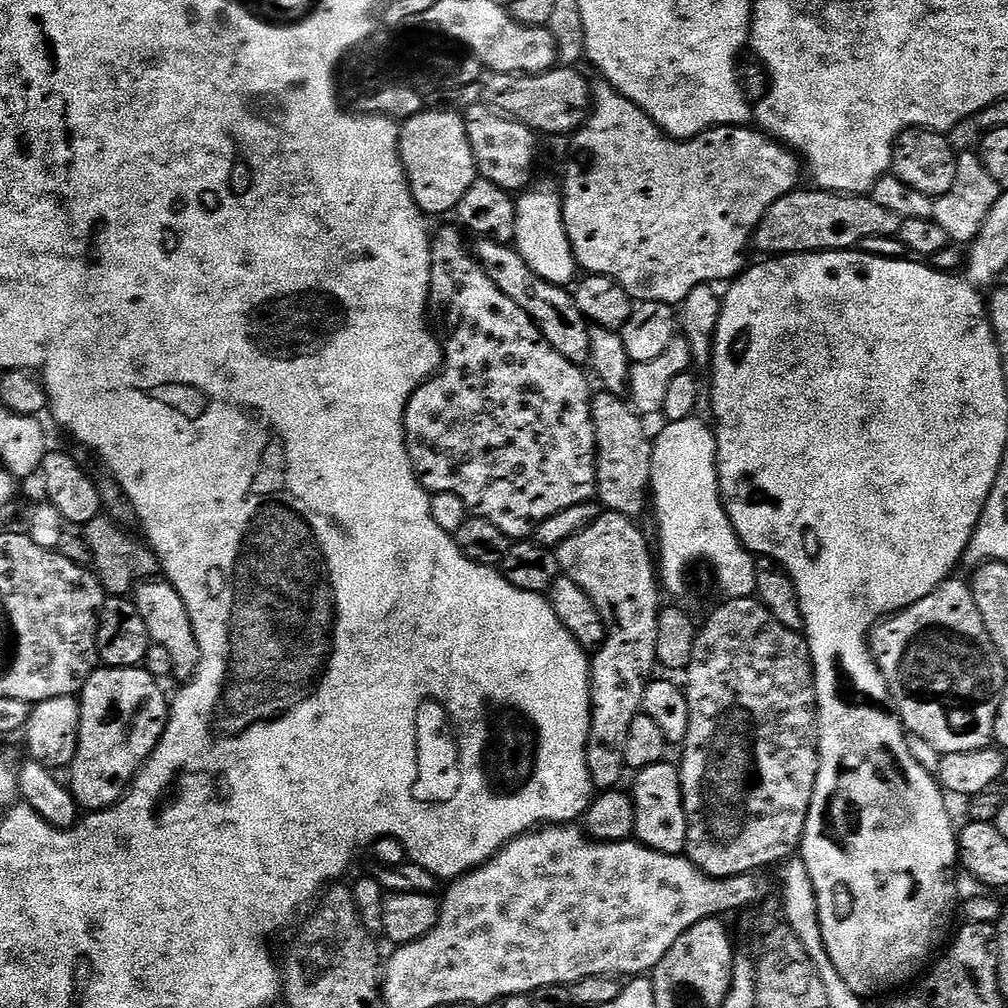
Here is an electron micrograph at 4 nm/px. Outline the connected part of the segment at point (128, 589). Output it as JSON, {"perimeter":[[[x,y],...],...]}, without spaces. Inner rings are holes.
{"perimeter":[[[101,514],[98,518],[94,518],[94,522],[85,524],[82,528],[82,535],[86,546],[90,546],[92,568],[108,596],[131,597],[139,584],[153,579],[160,572],[160,559],[157,558],[155,552],[152,551],[151,547],[141,537],[140,541],[138,537],[131,536],[128,531],[127,527],[121,526],[107,514]]]}

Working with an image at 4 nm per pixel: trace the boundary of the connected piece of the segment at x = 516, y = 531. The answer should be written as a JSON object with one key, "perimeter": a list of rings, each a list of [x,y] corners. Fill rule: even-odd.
{"perimeter":[[[459,227],[444,228],[440,233],[432,236],[432,265],[430,266],[430,294],[428,295],[428,310],[433,321],[440,323],[438,327],[438,336],[442,341],[442,367],[432,379],[427,380],[425,384],[410,398],[410,402],[406,406],[406,414],[404,415],[404,441],[408,447],[410,454],[410,462],[414,474],[418,478],[418,482],[430,494],[441,492],[442,494],[454,494],[458,498],[462,498],[462,502],[466,502],[469,513],[473,516],[480,516],[486,522],[491,522],[494,526],[498,526],[498,530],[502,530],[502,534],[513,538],[528,538],[536,531],[536,527],[540,525],[546,518],[550,518],[554,514],[562,514],[562,510],[570,510],[570,506],[578,506],[579,504],[589,503],[596,496],[596,435],[594,434],[594,422],[592,421],[592,398],[593,389],[588,389],[589,377],[586,375],[583,367],[572,364],[566,358],[562,358],[562,354],[558,354],[554,350],[554,346],[550,346],[550,342],[546,342],[546,338],[538,330],[538,326],[526,314],[526,310],[522,310],[522,306],[518,306],[518,302],[510,302],[510,298],[506,298],[506,294],[502,294],[502,290],[498,290],[498,286],[494,286],[494,282],[485,274],[484,268],[476,259],[470,244],[464,241],[465,233]]]}

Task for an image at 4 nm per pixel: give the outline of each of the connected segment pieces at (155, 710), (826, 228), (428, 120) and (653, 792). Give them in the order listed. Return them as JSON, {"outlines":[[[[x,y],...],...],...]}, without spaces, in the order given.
{"outlines":[[[[144,666],[97,667],[80,693],[80,741],[70,766],[70,791],[84,810],[111,808],[123,800],[168,725],[169,697]]],[[[797,190],[778,198],[770,210],[762,218],[762,222],[752,235],[751,247],[761,252],[761,257],[775,258],[778,256],[795,256],[798,252],[842,252],[855,249],[863,240],[879,242],[889,238],[896,238],[900,235],[899,216],[894,215],[890,210],[882,210],[878,202],[874,202],[871,195],[845,196],[842,192],[826,192],[823,190],[811,190],[803,192]]],[[[425,110],[403,121],[400,124],[400,157],[414,202],[428,218],[443,212],[455,213],[458,202],[462,202],[462,194],[466,194],[478,178],[474,150],[470,150],[470,138],[466,138],[464,118],[459,111]]],[[[661,762],[646,766],[635,773],[636,781],[630,787],[634,806],[633,833],[635,839],[655,852],[679,856],[686,849],[686,810],[680,785],[680,770],[675,763]]]]}

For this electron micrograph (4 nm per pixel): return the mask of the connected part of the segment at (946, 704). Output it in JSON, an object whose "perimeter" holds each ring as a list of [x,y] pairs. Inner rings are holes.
{"perimeter":[[[949,578],[944,580],[933,592],[926,594],[926,598],[914,602],[914,606],[903,608],[900,612],[887,617],[887,619],[872,629],[870,637],[872,659],[875,660],[878,670],[884,679],[884,685],[888,688],[888,700],[894,709],[895,715],[898,717],[901,725],[912,736],[925,740],[932,747],[933,753],[936,754],[946,752],[958,754],[959,752],[973,752],[974,750],[982,750],[989,747],[993,743],[992,731],[994,730],[996,711],[1000,705],[1000,695],[1006,686],[1006,680],[1004,680],[1006,665],[1000,661],[1000,655],[996,653],[996,648],[990,642],[990,634],[986,634],[986,622],[982,622],[982,614],[978,614],[978,602],[974,602],[972,585],[965,581],[963,584],[962,581],[956,579]]]}

